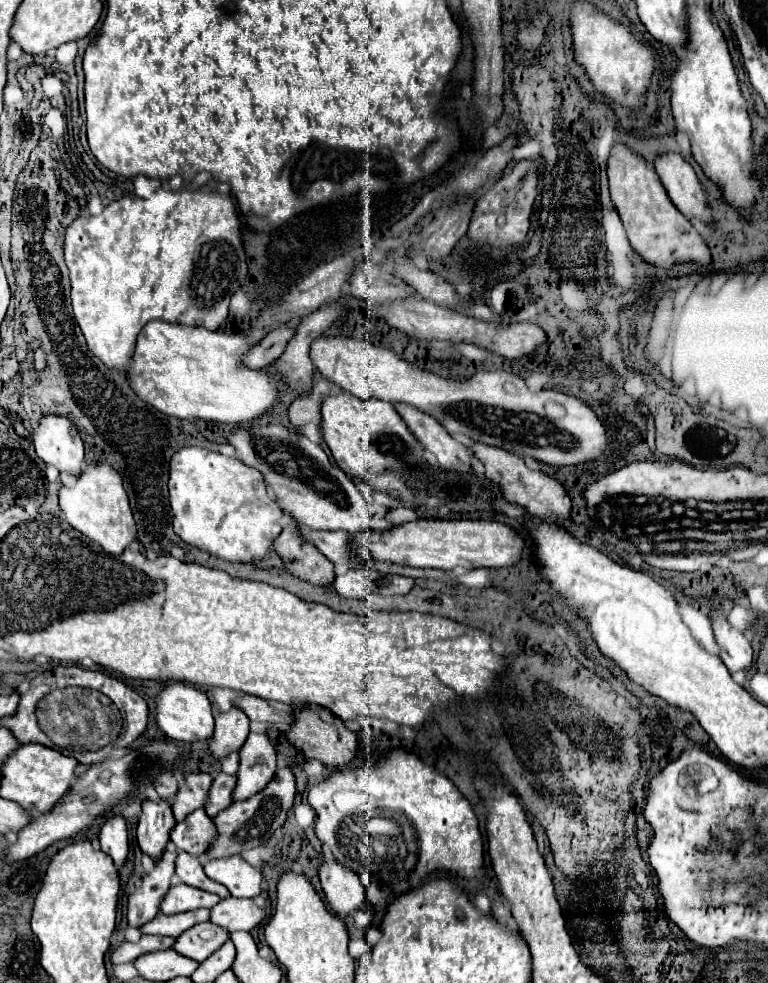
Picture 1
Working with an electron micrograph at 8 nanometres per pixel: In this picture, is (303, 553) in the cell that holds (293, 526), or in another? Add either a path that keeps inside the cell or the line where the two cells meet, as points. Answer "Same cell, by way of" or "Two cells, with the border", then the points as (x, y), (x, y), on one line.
Same cell, by way of (298, 554)

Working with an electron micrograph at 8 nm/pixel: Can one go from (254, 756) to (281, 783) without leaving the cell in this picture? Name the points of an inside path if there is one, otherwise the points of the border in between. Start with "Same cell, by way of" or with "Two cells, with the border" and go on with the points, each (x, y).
Two cells, with the border (235, 802), (248, 800), (250, 797), (255, 796), (256, 793), (261, 792), (262, 789), (266, 788), (266, 785), (272, 780), (277, 771)

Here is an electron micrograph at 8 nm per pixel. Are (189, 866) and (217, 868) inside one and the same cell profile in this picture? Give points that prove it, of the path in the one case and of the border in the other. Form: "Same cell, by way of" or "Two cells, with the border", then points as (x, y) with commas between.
Two cells, with the border (203, 861), (206, 875), (225, 886), (225, 888), (228, 888), (231, 896)

